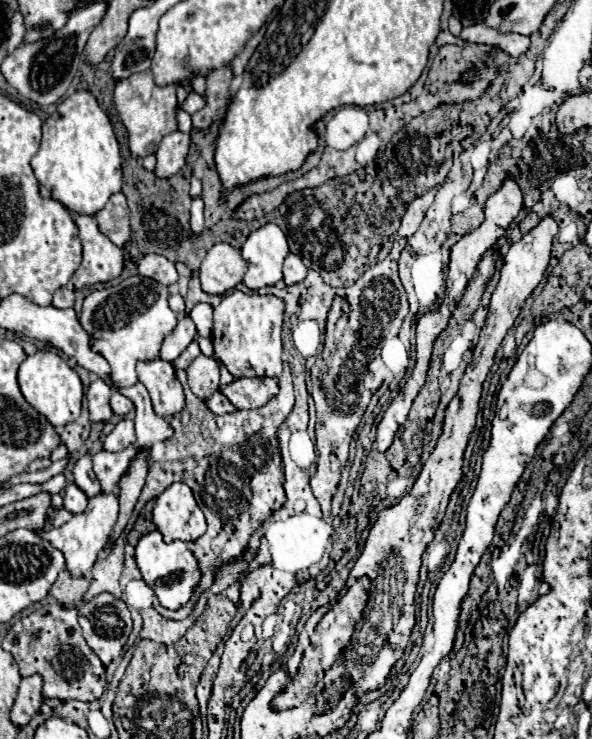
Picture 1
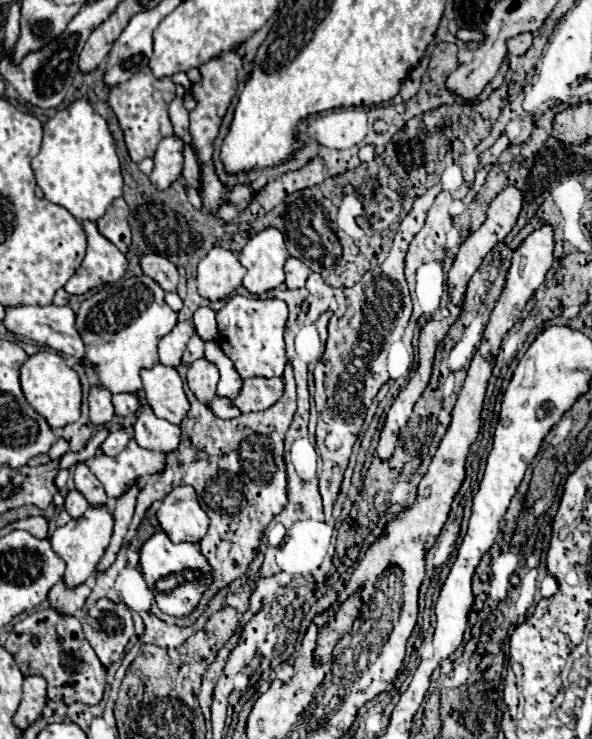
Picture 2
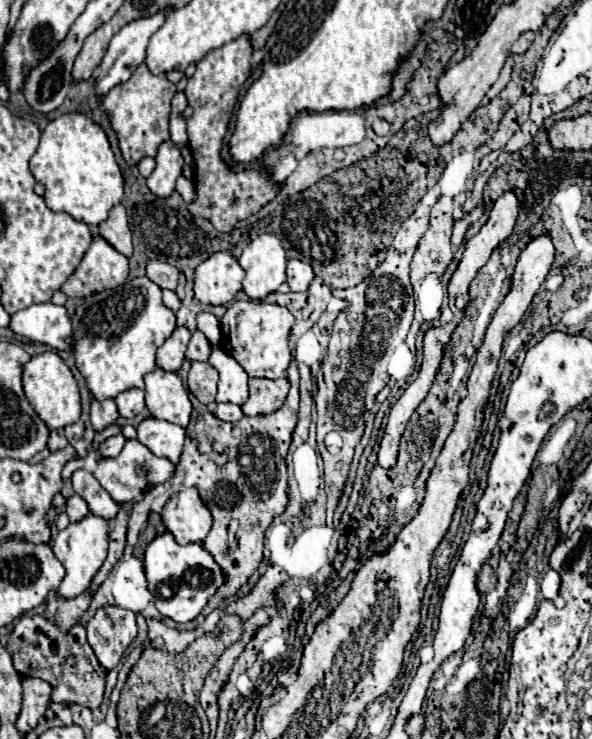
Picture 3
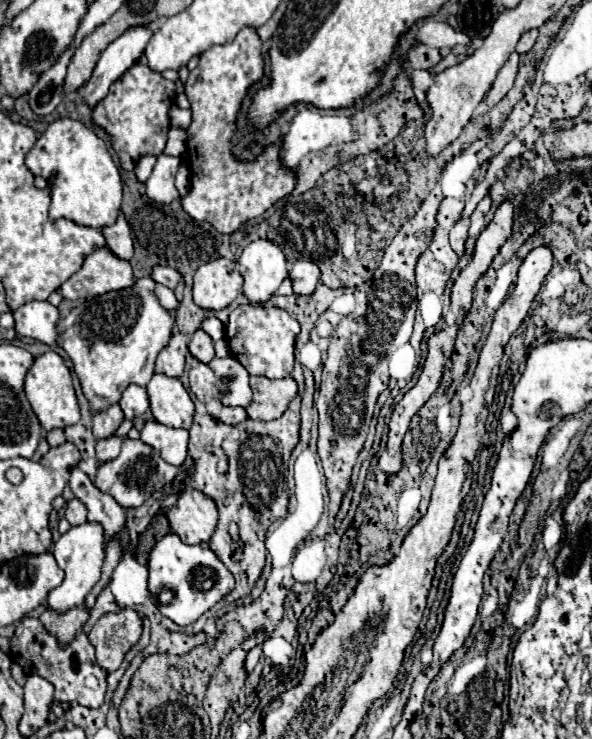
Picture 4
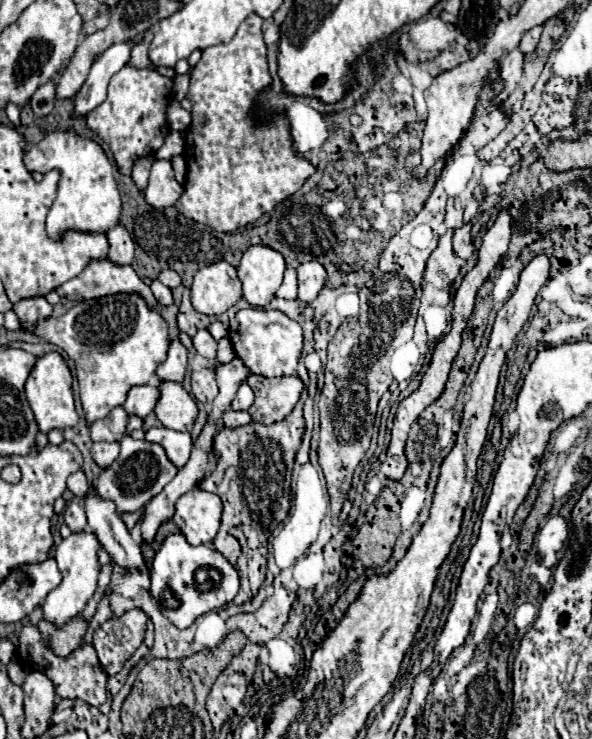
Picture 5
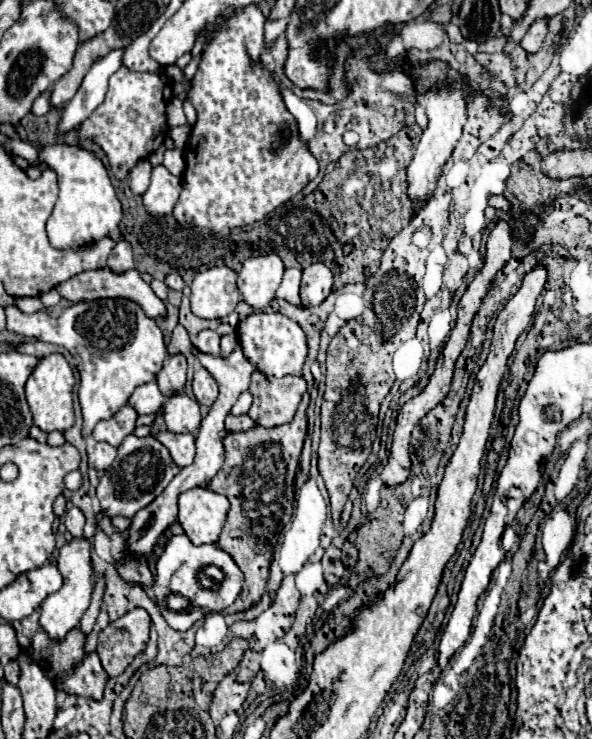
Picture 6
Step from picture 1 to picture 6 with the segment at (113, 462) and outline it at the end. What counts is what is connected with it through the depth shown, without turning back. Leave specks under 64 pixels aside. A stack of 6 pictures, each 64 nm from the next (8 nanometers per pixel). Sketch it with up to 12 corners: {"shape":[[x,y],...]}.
{"shape":[[126,436],[96,496],[134,516],[178,468],[154,436]]}

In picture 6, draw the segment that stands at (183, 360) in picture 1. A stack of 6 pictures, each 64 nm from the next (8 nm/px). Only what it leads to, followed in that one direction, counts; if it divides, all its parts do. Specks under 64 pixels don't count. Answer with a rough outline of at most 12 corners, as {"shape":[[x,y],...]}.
{"shape":[[202,330],[194,346],[204,352],[220,354],[220,336]]}

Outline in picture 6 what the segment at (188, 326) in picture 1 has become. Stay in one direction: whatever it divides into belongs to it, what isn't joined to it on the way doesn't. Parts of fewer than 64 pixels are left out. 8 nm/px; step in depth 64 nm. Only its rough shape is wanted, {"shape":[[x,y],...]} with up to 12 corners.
{"shape":[[170,354],[156,376],[164,396],[182,392],[186,356]]}

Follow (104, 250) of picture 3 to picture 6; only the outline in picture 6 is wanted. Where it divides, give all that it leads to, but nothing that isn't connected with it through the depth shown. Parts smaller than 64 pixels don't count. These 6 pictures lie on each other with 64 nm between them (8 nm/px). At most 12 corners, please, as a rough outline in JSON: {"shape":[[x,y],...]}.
{"shape":[[86,270],[56,286],[70,302],[128,298],[166,314],[138,270]]}

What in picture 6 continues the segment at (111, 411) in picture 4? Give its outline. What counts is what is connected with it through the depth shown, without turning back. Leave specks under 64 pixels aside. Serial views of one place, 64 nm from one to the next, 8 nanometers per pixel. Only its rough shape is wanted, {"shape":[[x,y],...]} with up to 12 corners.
{"shape":[[124,406],[102,420],[92,438],[118,446],[132,434],[136,410]]}

